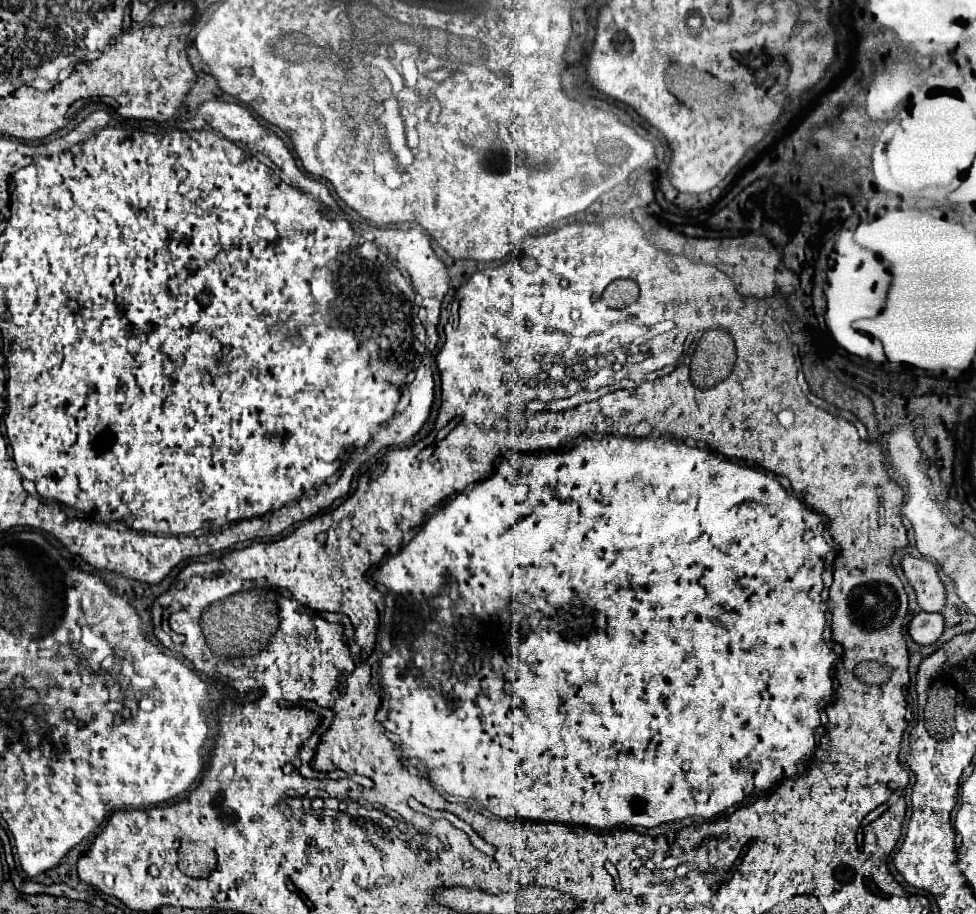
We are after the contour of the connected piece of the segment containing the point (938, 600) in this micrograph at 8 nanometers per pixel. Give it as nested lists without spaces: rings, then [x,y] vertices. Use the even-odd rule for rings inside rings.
[[[903,556],[901,568],[907,582],[917,592],[919,608],[925,612],[941,612],[945,604],[945,588],[937,576],[937,568],[933,568],[933,562],[927,558]]]

